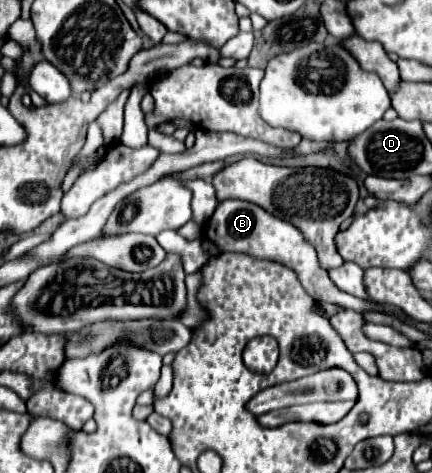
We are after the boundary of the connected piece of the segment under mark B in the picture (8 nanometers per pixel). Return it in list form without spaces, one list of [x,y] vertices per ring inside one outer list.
[[[225,199],[217,205],[215,213],[207,221],[205,235],[221,249],[221,251],[239,251],[239,253],[249,253],[259,259],[273,259],[279,261],[291,269],[297,271],[299,281],[303,283],[305,291],[311,293],[311,297],[317,303],[337,303],[347,309],[353,309],[357,313],[367,311],[367,301],[361,301],[345,291],[341,291],[327,275],[327,271],[319,269],[317,253],[315,247],[305,239],[305,235],[289,221],[279,219],[265,211],[263,207],[249,203],[249,201],[239,201],[239,199]]]

